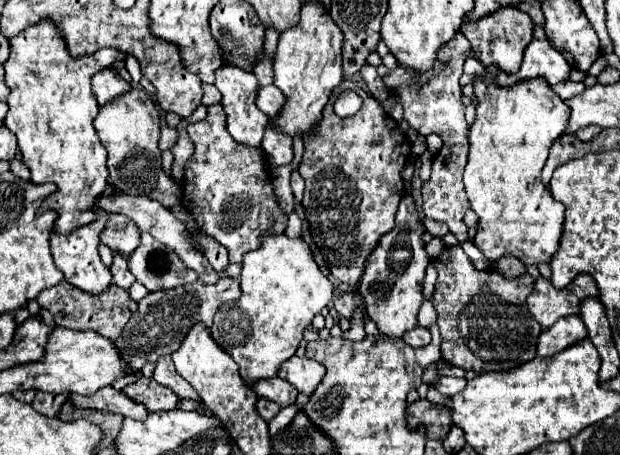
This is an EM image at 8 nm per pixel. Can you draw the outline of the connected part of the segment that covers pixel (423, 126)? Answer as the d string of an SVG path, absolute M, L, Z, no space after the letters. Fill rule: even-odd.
M461 32L455 34L455 38L443 46L437 52L437 60L445 64L445 68L429 82L425 84L401 84L393 92L399 98L399 104L403 106L407 124L417 130L417 134L439 134L443 138L443 148L433 160L433 172L431 180L423 184L423 212L429 218L441 220L449 226L449 230L457 236L459 242L467 240L467 226L463 224L463 214L469 208L469 200L465 196L465 184L463 184L463 170L467 164L467 152L469 152L469 140L467 140L467 122L465 122L465 106L461 102L461 86L459 78L463 74L463 64L469 58L471 46L463 38Z

